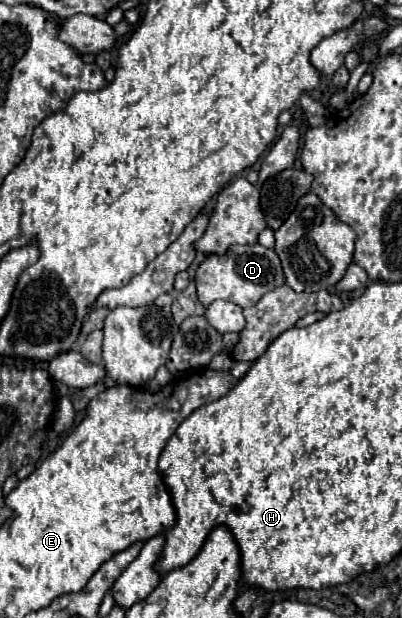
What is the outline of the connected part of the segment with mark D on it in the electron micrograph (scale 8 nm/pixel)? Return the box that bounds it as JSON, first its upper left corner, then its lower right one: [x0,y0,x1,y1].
[196,245,284,307]

